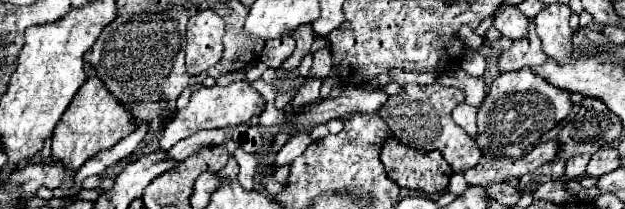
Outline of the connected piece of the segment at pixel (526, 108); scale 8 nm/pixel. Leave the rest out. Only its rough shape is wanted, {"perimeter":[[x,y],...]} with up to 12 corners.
{"perimeter":[[532,70],[502,72],[478,108],[478,148],[522,158],[572,110]]}

